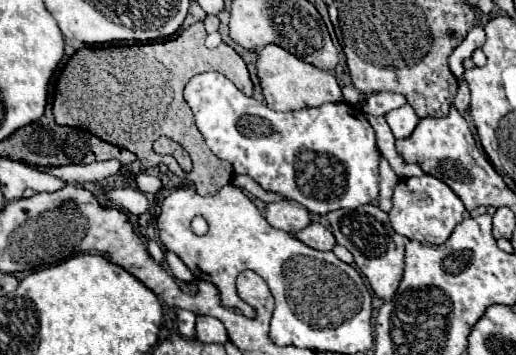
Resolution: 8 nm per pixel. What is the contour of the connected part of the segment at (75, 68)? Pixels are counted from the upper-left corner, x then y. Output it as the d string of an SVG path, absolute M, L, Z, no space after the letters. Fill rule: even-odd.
M198 21L168 41L78 49L60 71L54 87L52 113L56 123L86 129L102 141L132 151L146 169L166 163L178 177L194 183L200 195L216 195L232 181L234 171L230 163L218 159L204 143L182 91L194 75L204 71L226 75L244 95L252 95L252 81L246 63L230 45L220 43L216 49L208 49L204 39L206 29ZM162 135L188 151L192 159L190 173L184 173L174 159L170 163L170 157L154 153L152 143Z

